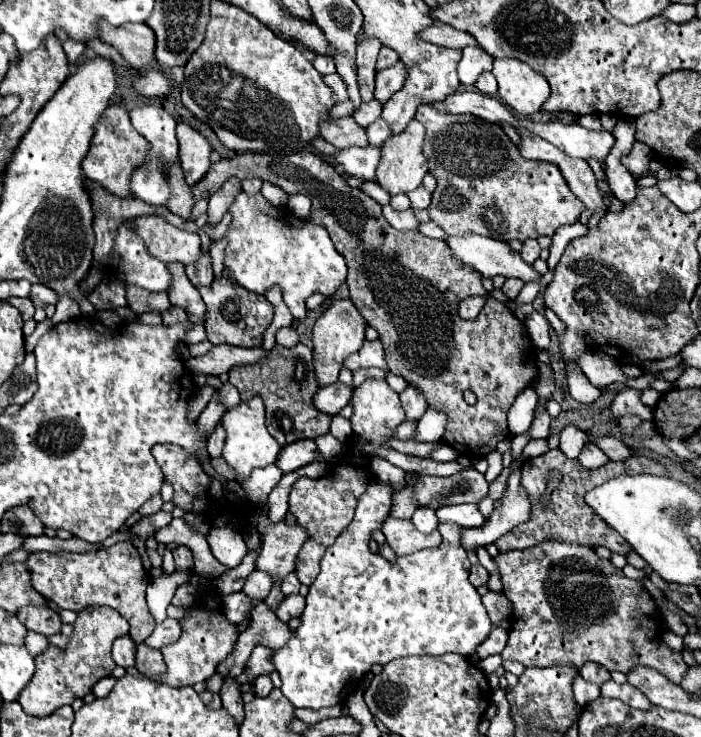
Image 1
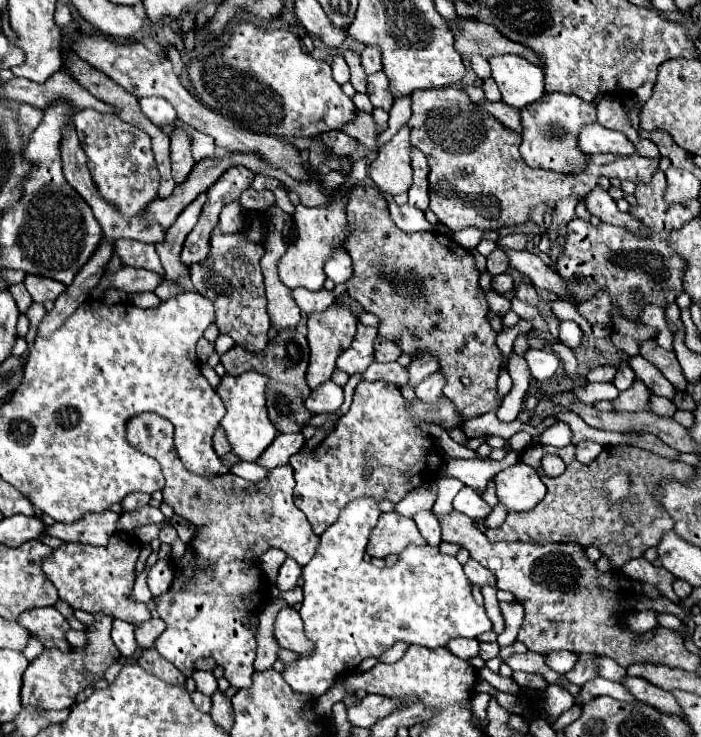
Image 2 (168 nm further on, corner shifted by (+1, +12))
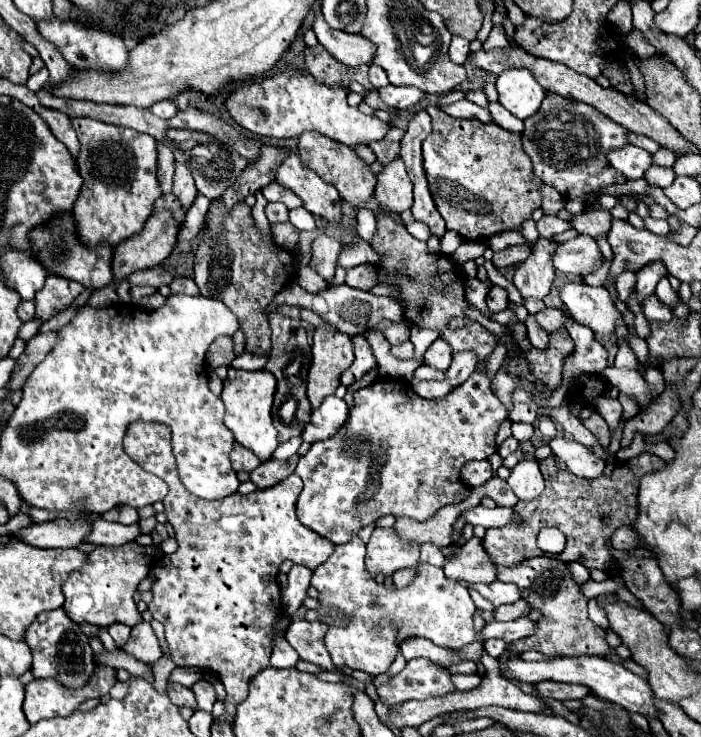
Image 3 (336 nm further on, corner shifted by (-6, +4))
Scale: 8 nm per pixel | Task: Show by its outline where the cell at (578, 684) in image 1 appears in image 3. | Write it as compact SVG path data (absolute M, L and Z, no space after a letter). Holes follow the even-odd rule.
M574 656L574 658L554 658L544 662L524 662L524 660L508 660L506 670L512 678L522 682L542 682L542 680L554 680L554 682L570 682L570 684L584 684L588 686L596 696L606 698L610 702L622 704L630 712L640 712L642 716L656 714L654 698L650 684L642 680L640 676L626 670L620 662L614 662L610 658L598 658L598 656Z

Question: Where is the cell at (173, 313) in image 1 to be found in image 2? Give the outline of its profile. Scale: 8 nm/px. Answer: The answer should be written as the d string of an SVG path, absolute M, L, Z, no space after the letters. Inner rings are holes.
M163 280L157 288L155 288L155 294L161 298L161 300L169 300L169 296L175 296L183 292L183 288L177 284L177 282L171 282L171 280Z

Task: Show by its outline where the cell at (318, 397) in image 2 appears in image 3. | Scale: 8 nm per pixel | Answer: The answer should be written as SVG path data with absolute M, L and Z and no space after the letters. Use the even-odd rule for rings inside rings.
M328 396L316 410L312 410L310 422L302 432L302 440L304 442L326 440L338 432L338 428L346 422L346 418L348 418L346 402L338 396Z

